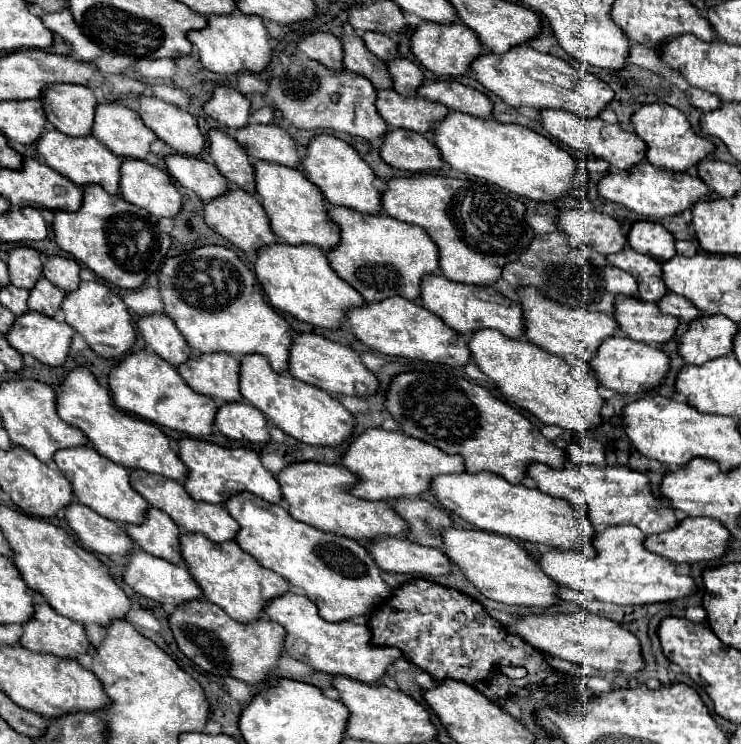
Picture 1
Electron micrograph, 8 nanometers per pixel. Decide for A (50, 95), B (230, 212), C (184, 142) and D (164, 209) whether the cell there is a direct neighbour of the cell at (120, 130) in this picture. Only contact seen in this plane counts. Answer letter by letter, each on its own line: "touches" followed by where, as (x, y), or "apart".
A: touches (93, 118)
B: apart
C: touches (145, 124)
D: touches (133, 157)

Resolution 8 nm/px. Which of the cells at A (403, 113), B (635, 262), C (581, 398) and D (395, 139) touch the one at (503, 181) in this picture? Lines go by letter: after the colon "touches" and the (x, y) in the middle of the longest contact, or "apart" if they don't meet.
A: touches (438, 121)
B: apart
C: apart
D: touches (437, 149)

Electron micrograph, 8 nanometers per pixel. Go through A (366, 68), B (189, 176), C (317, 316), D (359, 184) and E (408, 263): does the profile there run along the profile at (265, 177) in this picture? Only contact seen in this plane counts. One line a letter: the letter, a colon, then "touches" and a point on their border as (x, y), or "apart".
A: apart
B: apart
C: touches (303, 243)
D: touches (313, 183)
E: touches (336, 224)

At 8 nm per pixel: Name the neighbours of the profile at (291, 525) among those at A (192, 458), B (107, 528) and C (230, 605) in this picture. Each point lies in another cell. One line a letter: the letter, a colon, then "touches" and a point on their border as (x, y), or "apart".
A: touches (254, 494)
B: apart
C: touches (262, 565)

